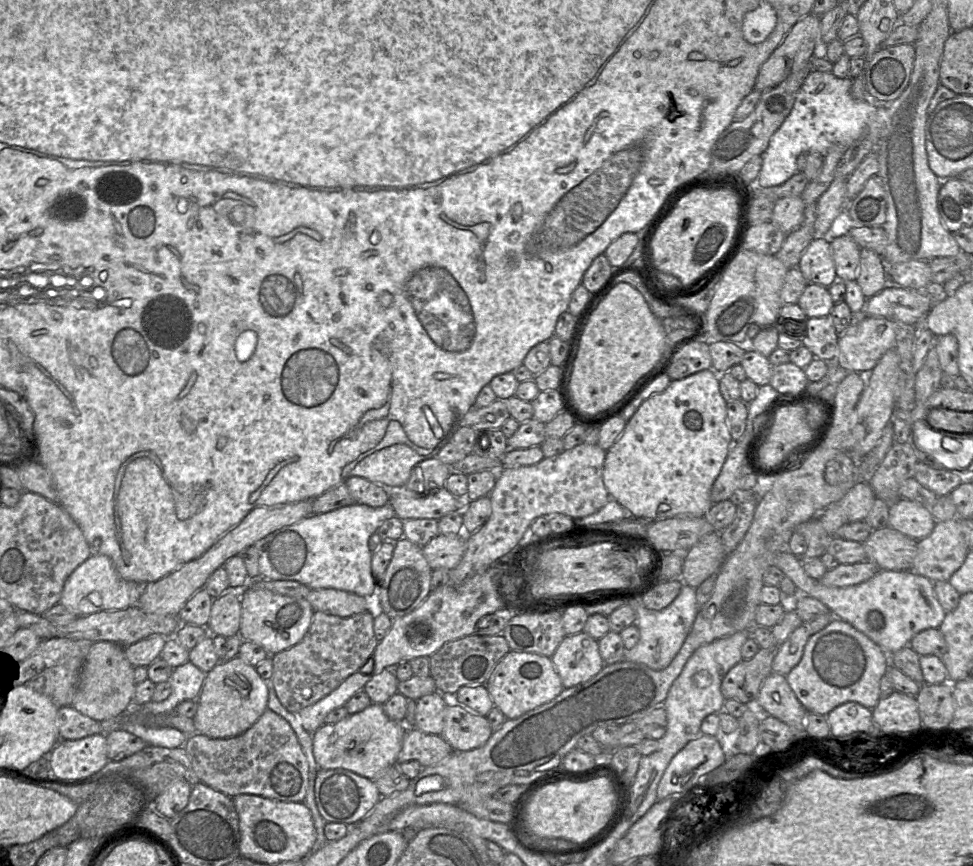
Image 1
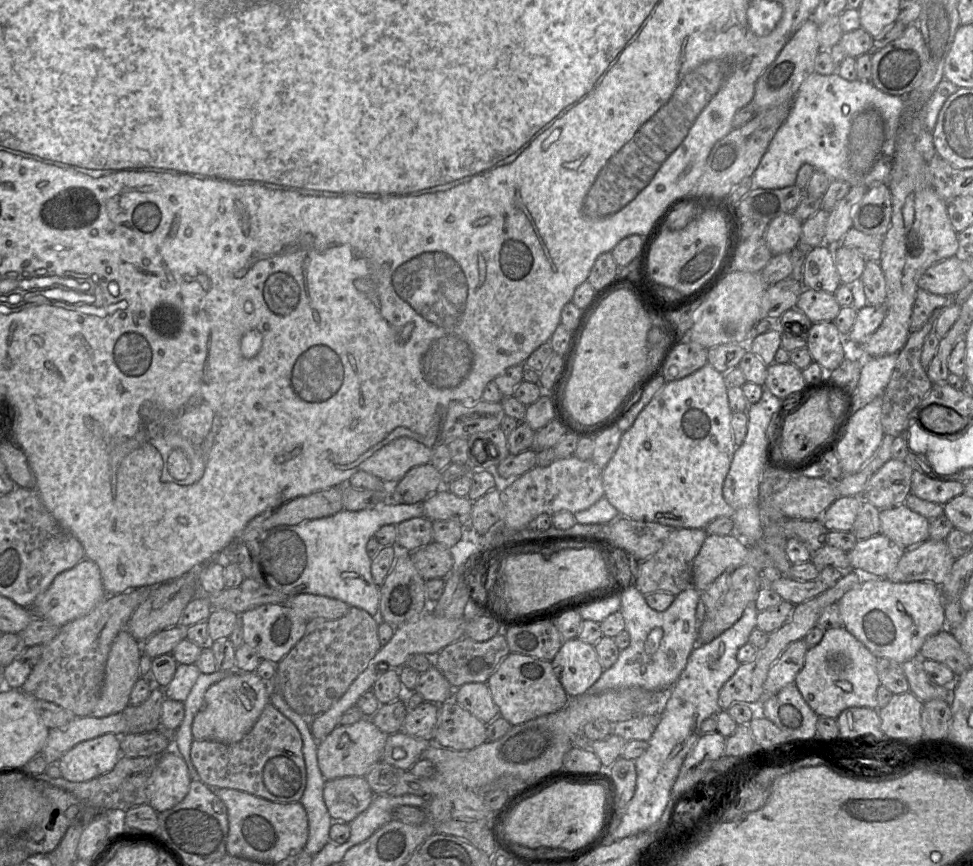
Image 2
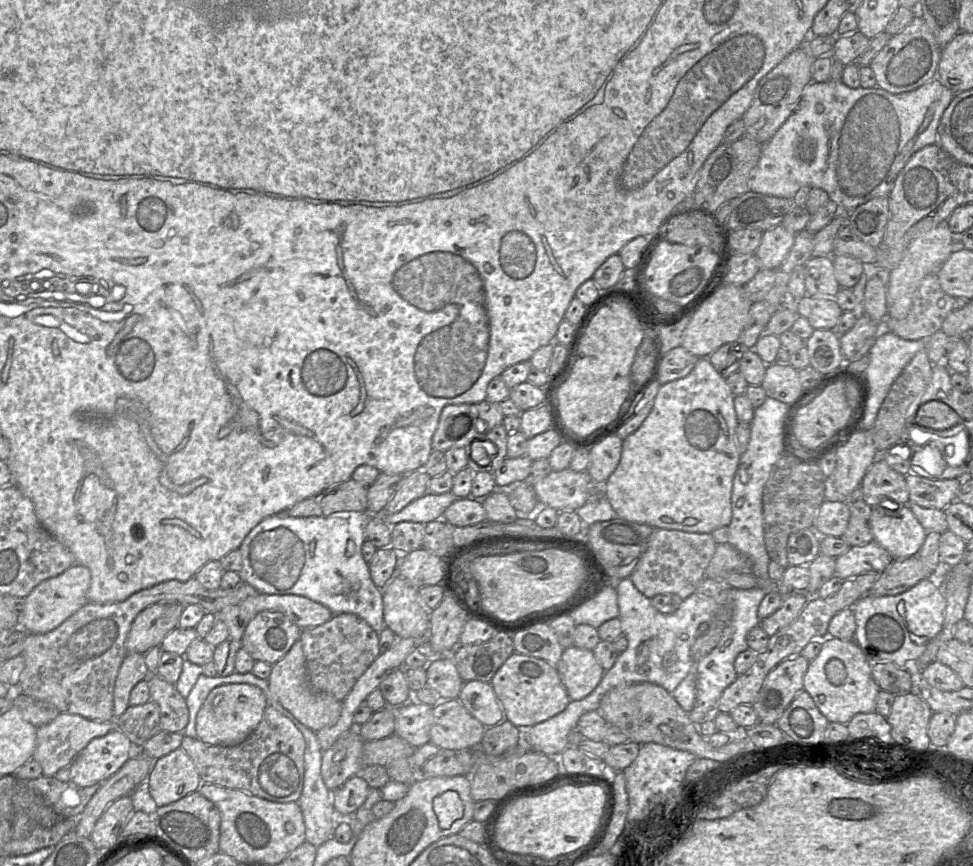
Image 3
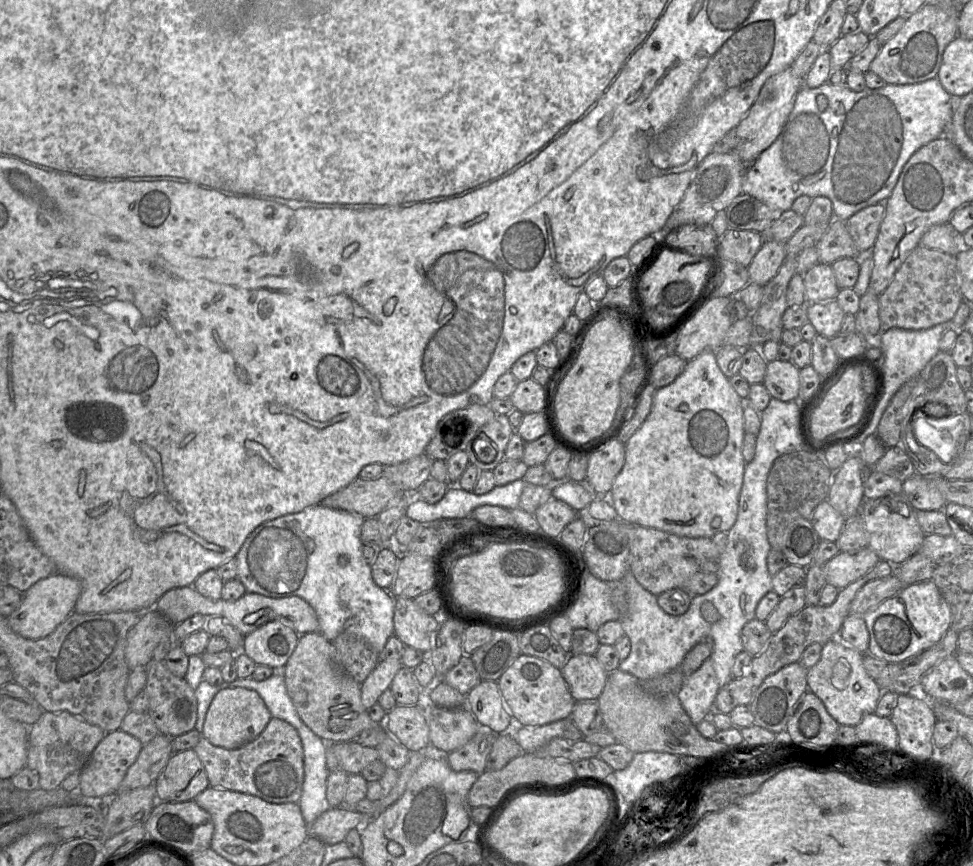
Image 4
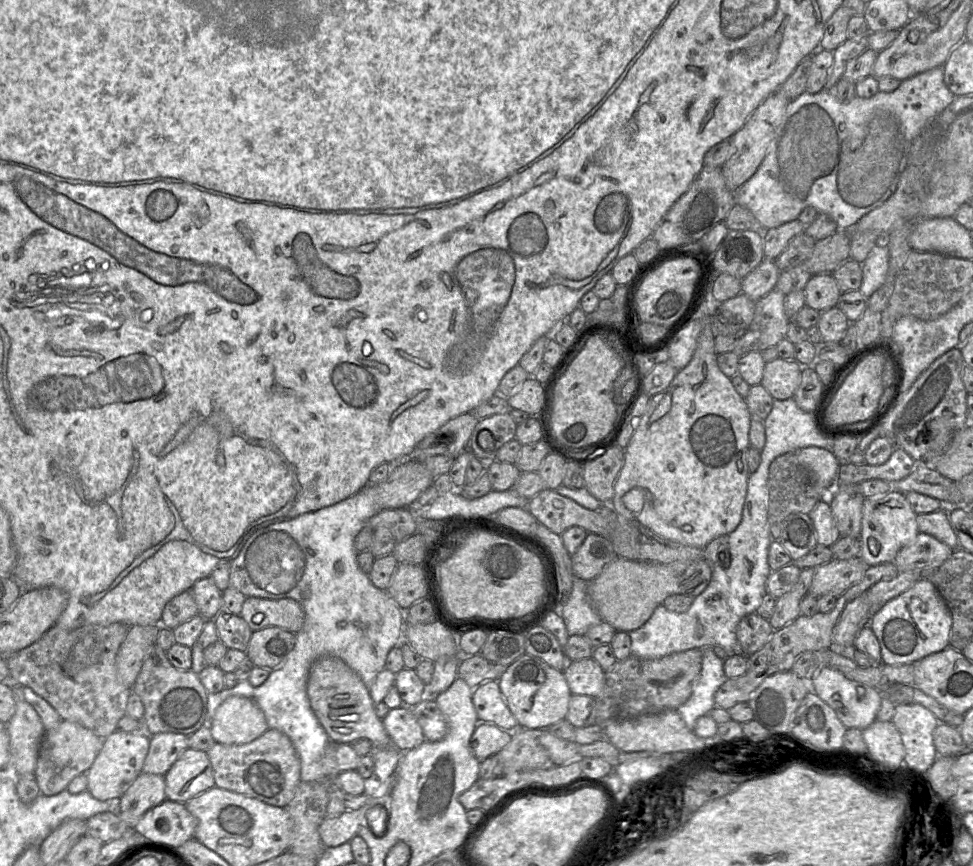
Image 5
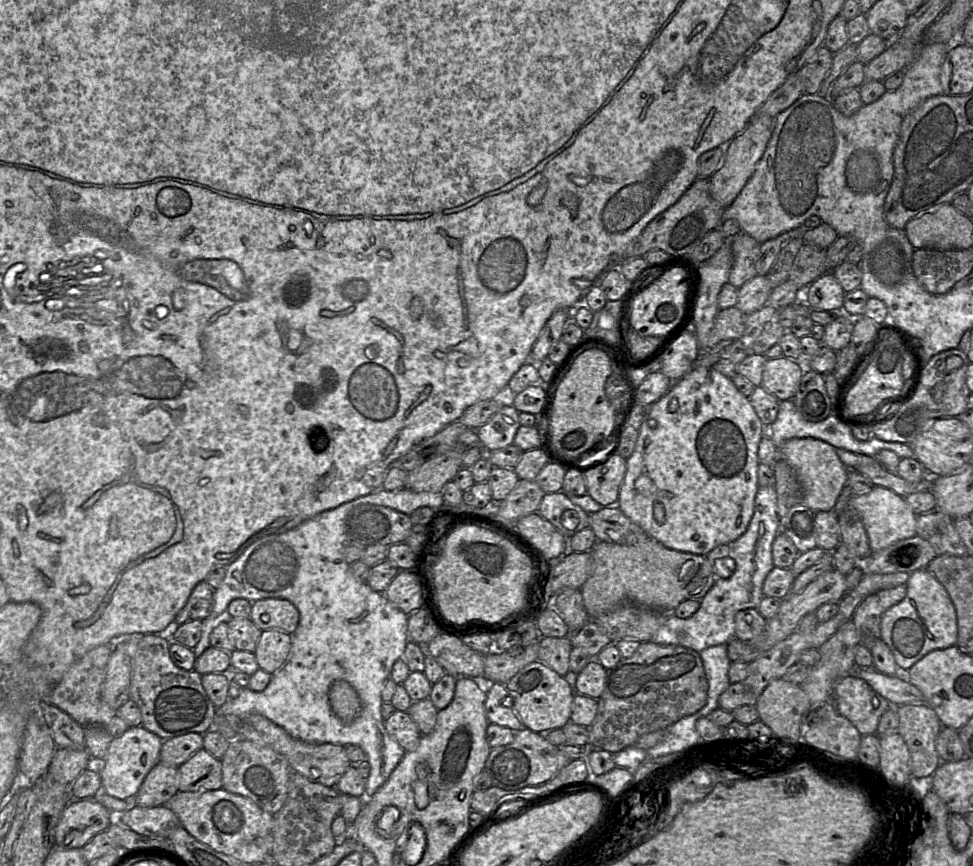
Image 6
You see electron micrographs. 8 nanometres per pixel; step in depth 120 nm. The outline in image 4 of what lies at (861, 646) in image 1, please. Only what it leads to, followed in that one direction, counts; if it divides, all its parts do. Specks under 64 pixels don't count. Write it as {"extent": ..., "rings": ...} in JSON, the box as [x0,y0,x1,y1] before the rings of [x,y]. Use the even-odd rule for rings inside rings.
{"extent":[807,638,883,727],"rings":[[[838,638],[830,640],[822,647],[819,661],[807,670],[808,691],[814,693],[824,704],[829,715],[839,724],[855,727],[865,715],[875,713],[883,690],[871,678],[863,665],[863,654]]]}

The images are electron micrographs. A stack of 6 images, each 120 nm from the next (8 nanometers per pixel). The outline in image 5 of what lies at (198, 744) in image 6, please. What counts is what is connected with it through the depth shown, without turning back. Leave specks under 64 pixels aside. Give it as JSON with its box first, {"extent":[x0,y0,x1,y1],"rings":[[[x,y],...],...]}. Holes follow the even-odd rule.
{"extent":[142,733,189,775],"rings":[[[158,733],[151,736],[142,773],[165,775],[187,748],[189,748],[189,736],[187,735]]]}

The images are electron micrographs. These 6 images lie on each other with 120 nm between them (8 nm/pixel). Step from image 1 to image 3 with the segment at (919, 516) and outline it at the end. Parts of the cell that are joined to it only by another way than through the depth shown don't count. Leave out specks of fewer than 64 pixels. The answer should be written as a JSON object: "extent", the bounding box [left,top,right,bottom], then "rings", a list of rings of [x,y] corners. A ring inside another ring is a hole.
{"extent":[870,499,927,559],"rings":[[[886,499],[872,506],[870,527],[874,541],[886,549],[894,559],[918,555],[927,531],[914,516],[908,505],[886,508],[892,501]]]}

